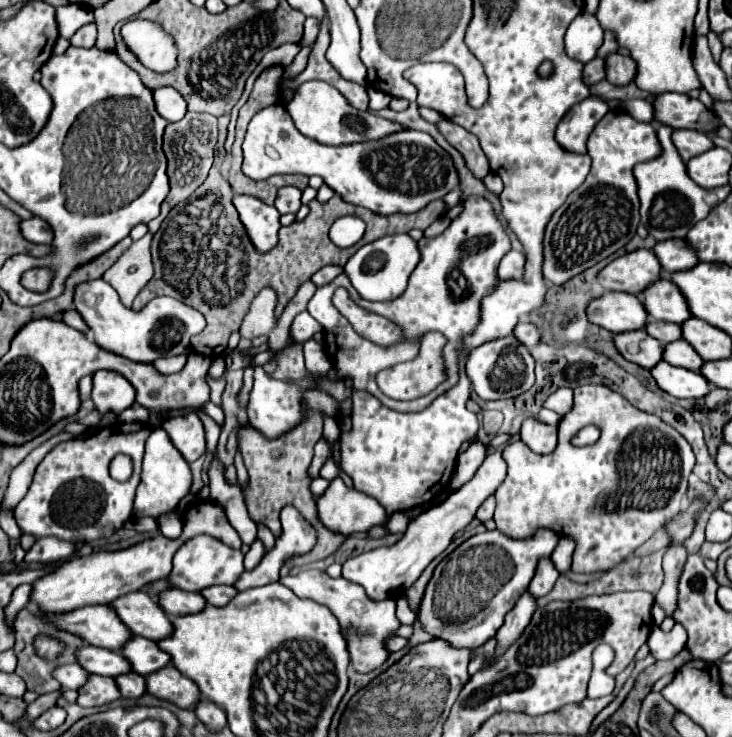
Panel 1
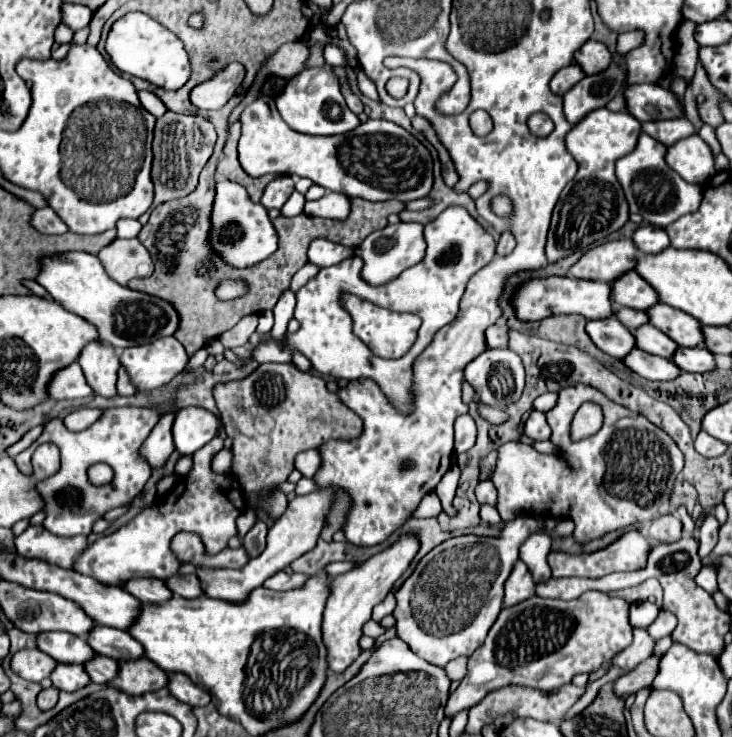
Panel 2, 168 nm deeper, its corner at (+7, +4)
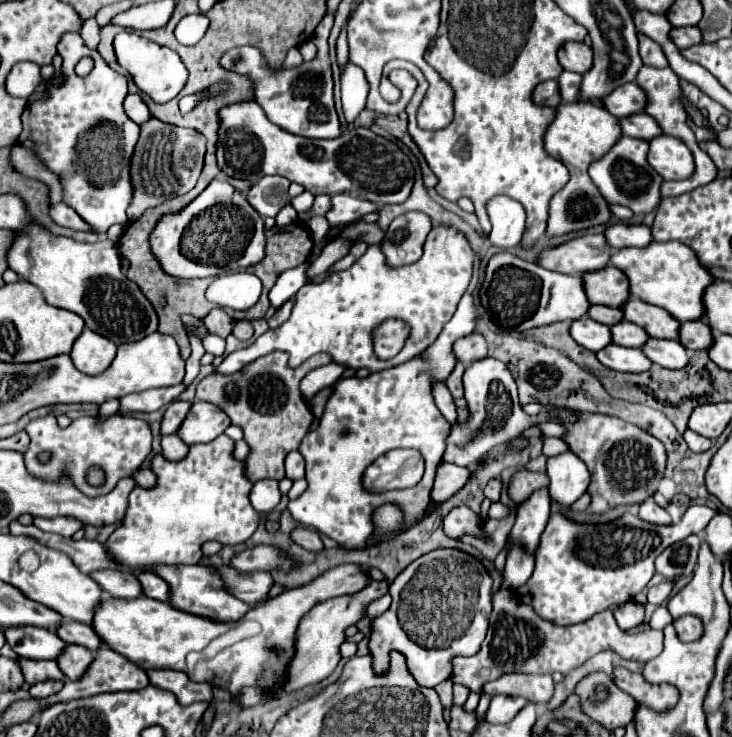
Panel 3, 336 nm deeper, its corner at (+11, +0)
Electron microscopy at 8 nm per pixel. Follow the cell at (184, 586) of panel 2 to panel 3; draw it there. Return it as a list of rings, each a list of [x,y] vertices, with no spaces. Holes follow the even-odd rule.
[[[145,572],[145,574],[139,574],[139,582],[143,586],[145,596],[153,600],[161,600],[161,602],[169,600],[169,584],[161,576],[153,572]]]

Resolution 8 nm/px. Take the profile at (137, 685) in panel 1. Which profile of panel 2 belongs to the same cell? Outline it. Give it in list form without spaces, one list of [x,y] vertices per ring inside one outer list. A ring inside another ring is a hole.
[[[99,656],[93,658],[93,662],[85,662],[85,672],[89,674],[91,682],[97,682],[97,684],[107,684],[111,682],[115,676],[117,676],[117,662],[113,662],[113,658],[105,658],[105,656]]]

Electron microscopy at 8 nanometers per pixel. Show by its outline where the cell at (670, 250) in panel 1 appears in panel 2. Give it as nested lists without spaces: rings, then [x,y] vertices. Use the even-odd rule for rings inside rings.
[[[645,224],[633,232],[633,242],[635,242],[637,250],[641,250],[645,254],[659,254],[661,250],[665,250],[669,246],[669,236],[665,230]]]

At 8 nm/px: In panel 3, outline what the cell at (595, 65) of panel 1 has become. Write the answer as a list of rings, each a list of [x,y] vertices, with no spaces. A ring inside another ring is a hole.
[[[547,80],[547,82],[541,82],[535,92],[533,92],[533,100],[545,106],[553,106],[557,108],[561,104],[561,94],[559,94],[559,84],[557,80]]]

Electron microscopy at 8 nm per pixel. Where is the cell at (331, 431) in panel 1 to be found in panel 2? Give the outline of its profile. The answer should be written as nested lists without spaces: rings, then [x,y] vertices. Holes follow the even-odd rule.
[[[307,450],[307,452],[297,454],[295,468],[297,468],[305,478],[313,478],[313,474],[319,470],[319,466],[321,466],[321,458],[319,458],[319,452],[317,452],[317,450]]]

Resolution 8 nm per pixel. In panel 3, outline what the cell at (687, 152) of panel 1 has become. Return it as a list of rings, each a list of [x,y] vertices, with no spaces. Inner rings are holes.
[[[645,112],[635,114],[633,118],[623,118],[621,120],[621,128],[623,128],[623,136],[641,138],[641,140],[647,140],[647,142],[651,142],[653,138],[663,134],[661,126]]]

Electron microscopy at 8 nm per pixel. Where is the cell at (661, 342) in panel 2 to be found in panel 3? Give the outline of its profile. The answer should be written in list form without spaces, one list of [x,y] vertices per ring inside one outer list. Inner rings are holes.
[[[627,320],[619,322],[617,326],[611,326],[611,334],[613,334],[613,344],[625,346],[625,348],[641,348],[649,340],[649,334],[645,334],[641,326]]]

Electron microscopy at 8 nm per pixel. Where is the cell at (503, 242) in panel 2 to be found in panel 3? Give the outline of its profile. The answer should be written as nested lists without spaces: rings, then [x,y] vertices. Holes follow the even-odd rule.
[[[493,196],[487,202],[487,214],[493,224],[489,234],[493,246],[509,250],[521,242],[525,230],[525,210],[517,200],[509,196]]]

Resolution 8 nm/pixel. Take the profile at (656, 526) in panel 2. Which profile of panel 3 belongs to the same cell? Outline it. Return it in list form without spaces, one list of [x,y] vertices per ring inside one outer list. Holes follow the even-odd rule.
[[[649,498],[649,502],[643,502],[641,504],[639,516],[641,516],[641,520],[651,522],[651,524],[657,524],[657,526],[669,526],[669,524],[673,524],[671,516],[661,506],[657,506],[653,498]]]

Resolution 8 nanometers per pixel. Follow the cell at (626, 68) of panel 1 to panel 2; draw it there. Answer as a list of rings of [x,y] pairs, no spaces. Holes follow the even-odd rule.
[[[587,40],[575,54],[573,54],[575,62],[581,66],[581,70],[585,74],[597,74],[603,72],[609,62],[611,62],[611,52],[607,50],[605,44],[595,42],[595,40]]]

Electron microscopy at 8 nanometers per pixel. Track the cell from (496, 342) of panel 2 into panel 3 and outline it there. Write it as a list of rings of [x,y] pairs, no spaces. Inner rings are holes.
[[[477,332],[457,340],[453,348],[455,348],[455,354],[457,354],[459,362],[463,362],[465,366],[469,366],[469,362],[481,360],[481,358],[487,356],[487,340]]]

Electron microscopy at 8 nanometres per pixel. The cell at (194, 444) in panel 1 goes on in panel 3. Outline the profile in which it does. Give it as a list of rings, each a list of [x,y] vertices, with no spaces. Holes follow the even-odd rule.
[[[193,402],[189,414],[185,416],[177,436],[187,444],[207,444],[211,440],[215,440],[217,436],[221,436],[225,432],[225,428],[229,426],[229,418],[223,410],[219,410],[217,406],[209,404],[209,402]]]

